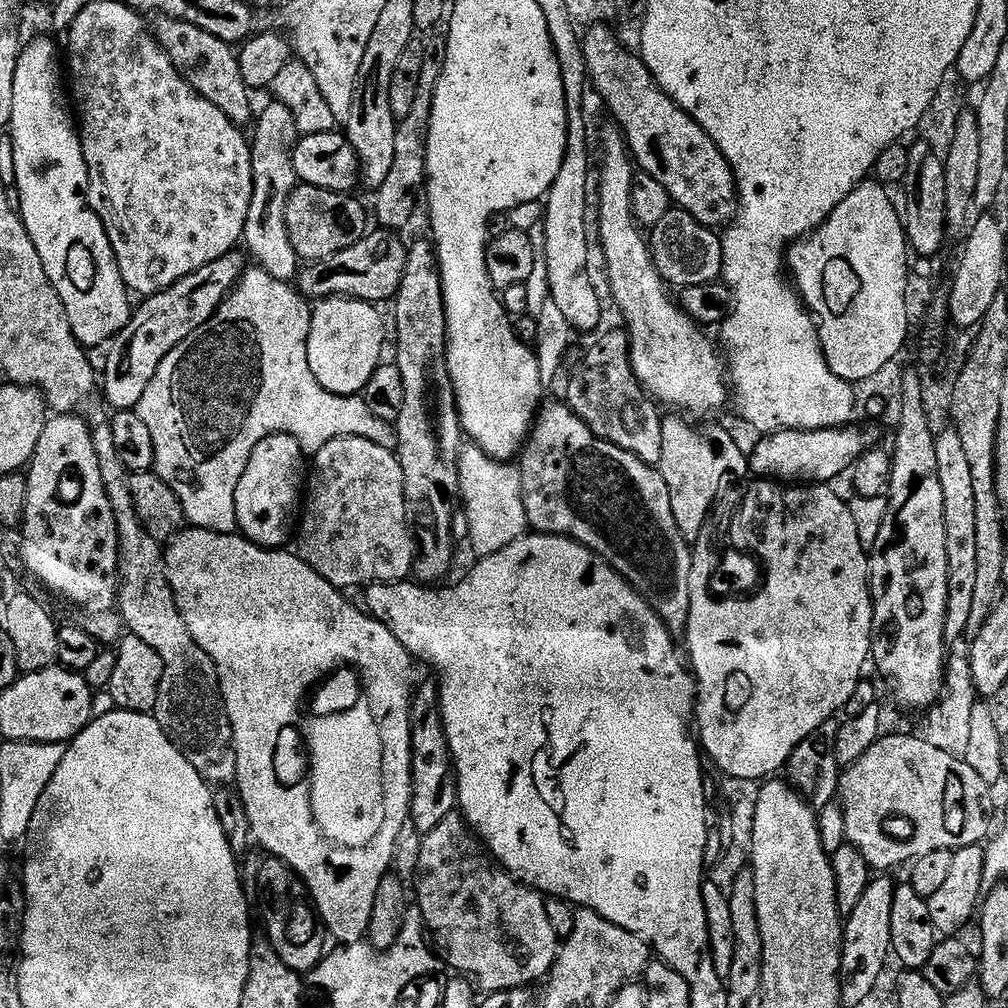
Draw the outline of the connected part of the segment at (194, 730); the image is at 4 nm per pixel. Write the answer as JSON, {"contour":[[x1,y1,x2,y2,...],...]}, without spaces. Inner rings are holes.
{"contour":[[96,416,90,420,90,424,102,482,114,510,120,543,118,611,125,629,131,635,142,638,142,642,146,642,146,646,150,646,158,654,158,658,162,658,162,682,158,686,158,702,154,709,156,721,172,739,177,750,195,768,203,769,204,764,216,764,230,752,232,728,228,725,224,699,220,696,220,679,214,662,208,657,206,650,202,650,202,646,194,642,178,610,164,565,161,541,150,536,136,513,129,484,130,473,122,458,118,458,118,450,114,450,111,423]]}

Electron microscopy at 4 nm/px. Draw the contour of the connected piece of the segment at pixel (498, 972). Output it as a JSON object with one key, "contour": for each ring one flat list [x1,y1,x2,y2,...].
{"contour":[[453,814,442,818,442,822,421,839,424,841,420,844,420,861,416,864,420,873,416,876,415,903,424,918,431,943,438,949,443,963,456,971,453,973,471,981,481,993,505,992,511,988,532,986,535,980,543,981,546,966,556,961,558,951,558,936,556,940,556,928,548,917,545,897,535,888,520,883,487,855,475,856,467,852,464,832,466,821,463,815]]}

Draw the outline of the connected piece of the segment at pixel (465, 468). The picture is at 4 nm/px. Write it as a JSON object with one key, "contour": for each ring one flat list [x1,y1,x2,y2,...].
{"contour":[[476,445,463,447,459,464,460,500,466,504,470,544,477,559,484,559,527,533,529,523,521,498,519,471,495,461]]}

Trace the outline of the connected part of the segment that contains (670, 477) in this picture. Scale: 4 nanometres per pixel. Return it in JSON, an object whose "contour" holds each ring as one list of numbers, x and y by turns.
{"contour":[[665,415,662,420,662,454,658,467,670,492,674,522,684,539,692,542,705,531,704,523,712,512,724,475,735,464,745,463,746,452,732,441,730,433,720,428,704,428,699,432,683,420,683,415,668,415,672,416]]}

